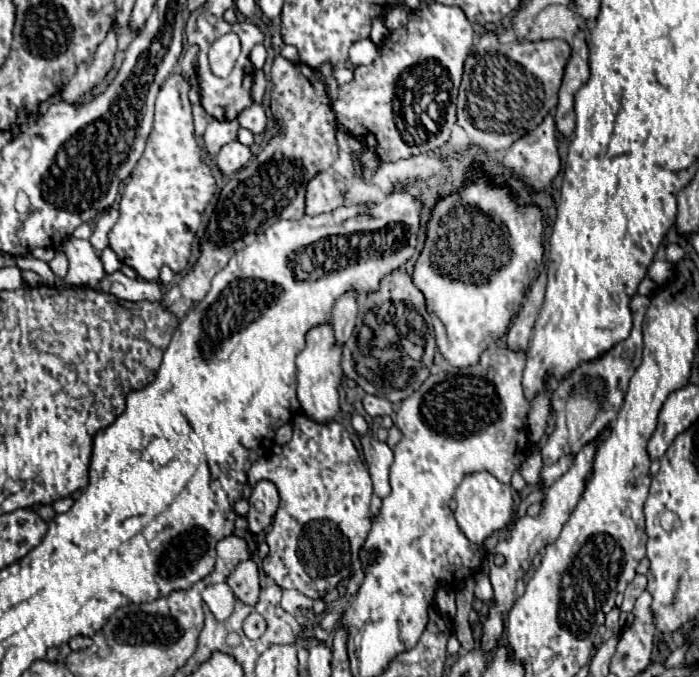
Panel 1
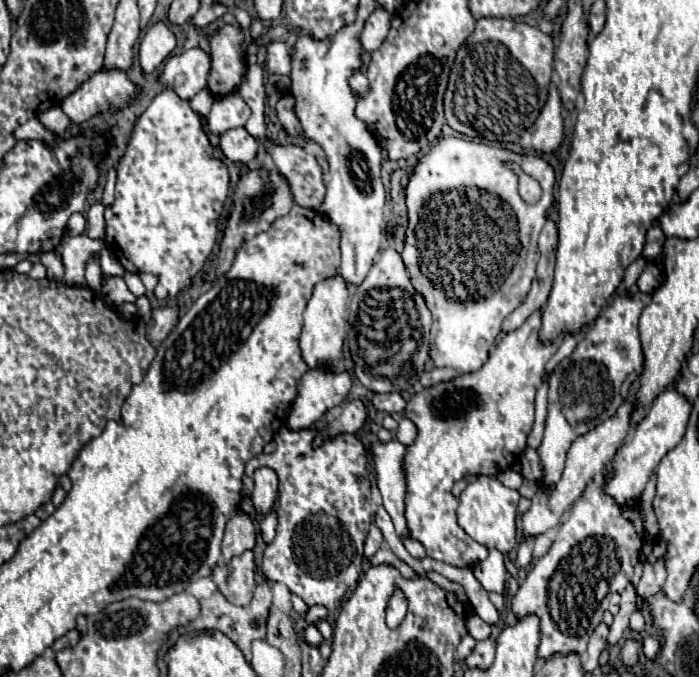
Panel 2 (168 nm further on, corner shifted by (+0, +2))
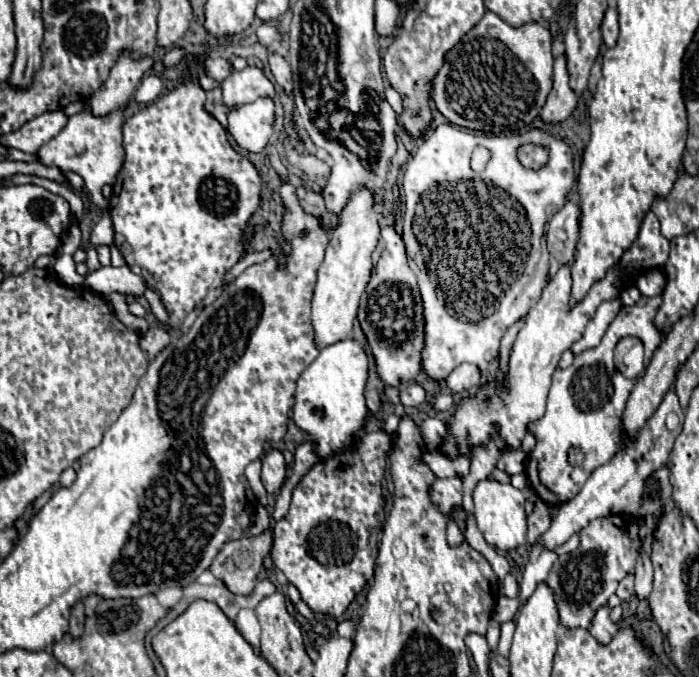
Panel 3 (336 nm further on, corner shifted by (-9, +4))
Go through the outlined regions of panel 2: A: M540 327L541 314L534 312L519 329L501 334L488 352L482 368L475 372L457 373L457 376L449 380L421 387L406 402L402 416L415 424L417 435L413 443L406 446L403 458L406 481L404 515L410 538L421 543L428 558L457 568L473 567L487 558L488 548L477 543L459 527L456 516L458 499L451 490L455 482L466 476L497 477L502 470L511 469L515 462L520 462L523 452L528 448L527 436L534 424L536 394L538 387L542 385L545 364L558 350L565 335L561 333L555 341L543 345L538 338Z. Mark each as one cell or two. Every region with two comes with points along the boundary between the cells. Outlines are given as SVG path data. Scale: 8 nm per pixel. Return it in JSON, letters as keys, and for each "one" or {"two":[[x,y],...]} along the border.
{"A":"one"}

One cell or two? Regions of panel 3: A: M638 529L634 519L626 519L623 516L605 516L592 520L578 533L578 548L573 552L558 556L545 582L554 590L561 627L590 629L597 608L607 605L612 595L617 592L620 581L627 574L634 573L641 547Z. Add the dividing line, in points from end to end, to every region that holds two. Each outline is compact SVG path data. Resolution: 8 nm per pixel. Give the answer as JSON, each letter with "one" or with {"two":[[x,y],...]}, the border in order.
{"A":"one"}

